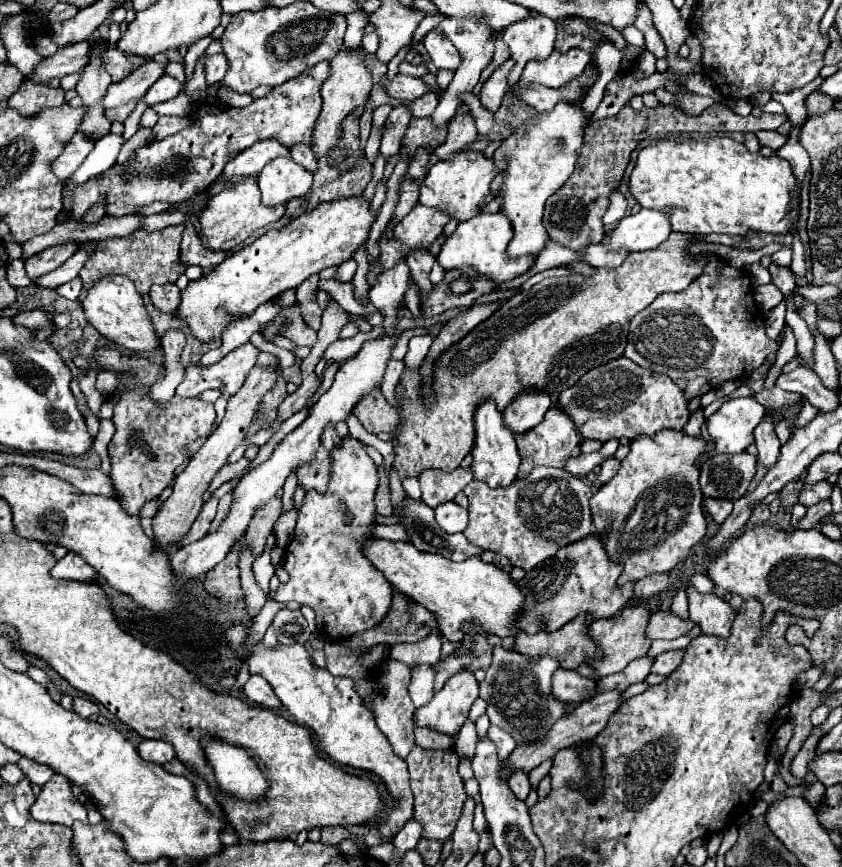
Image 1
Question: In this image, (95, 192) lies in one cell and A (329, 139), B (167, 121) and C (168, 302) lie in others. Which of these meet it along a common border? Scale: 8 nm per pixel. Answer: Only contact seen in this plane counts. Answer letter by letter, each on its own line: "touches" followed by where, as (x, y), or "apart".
A: touches (322, 103)
B: touches (174, 133)
C: apart

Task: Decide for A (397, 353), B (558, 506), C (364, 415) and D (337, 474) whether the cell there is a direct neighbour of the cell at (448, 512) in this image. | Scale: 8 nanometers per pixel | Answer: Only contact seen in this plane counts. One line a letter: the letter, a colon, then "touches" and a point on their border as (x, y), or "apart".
A: apart
B: touches (468, 520)
C: apart
D: apart

